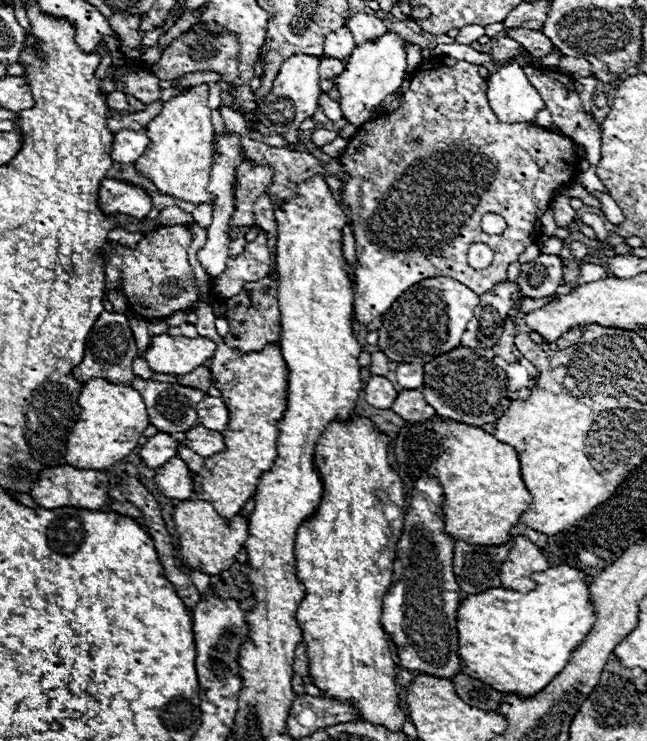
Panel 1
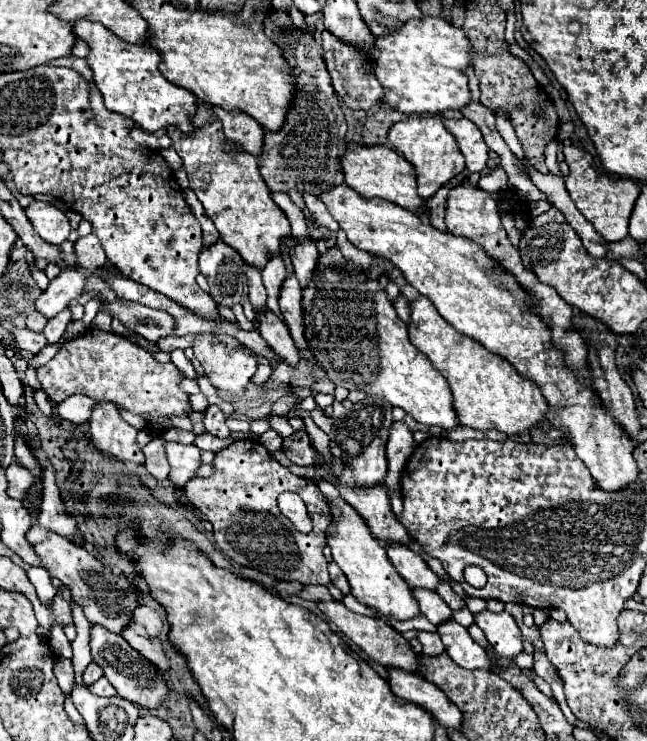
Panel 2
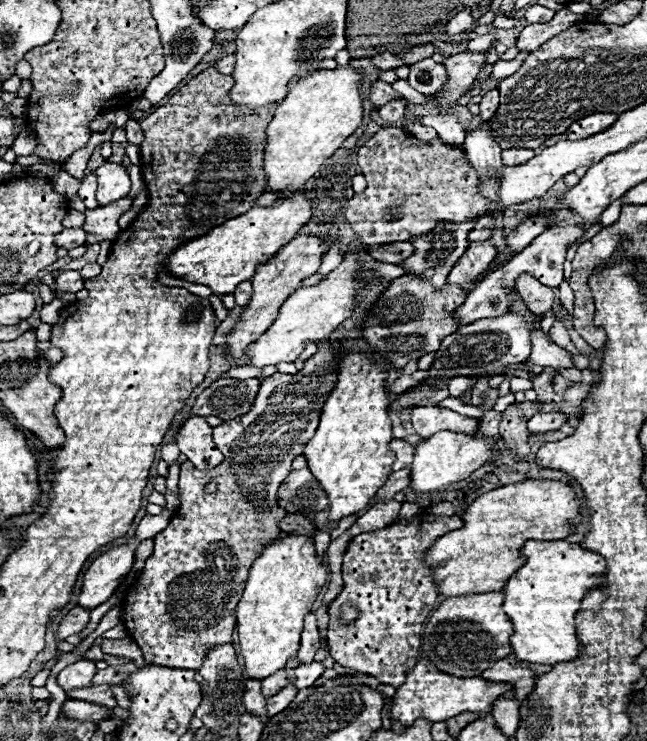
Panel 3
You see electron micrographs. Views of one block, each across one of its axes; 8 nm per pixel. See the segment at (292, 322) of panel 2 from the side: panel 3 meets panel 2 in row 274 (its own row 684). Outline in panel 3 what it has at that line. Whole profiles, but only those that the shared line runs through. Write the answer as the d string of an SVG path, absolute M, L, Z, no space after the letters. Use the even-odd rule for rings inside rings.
M288 684L286 688L282 688L282 692L270 696L268 706L266 706L268 708L268 716L276 716L278 712L282 712L294 700L296 694L298 694L298 688L294 688L294 684Z

